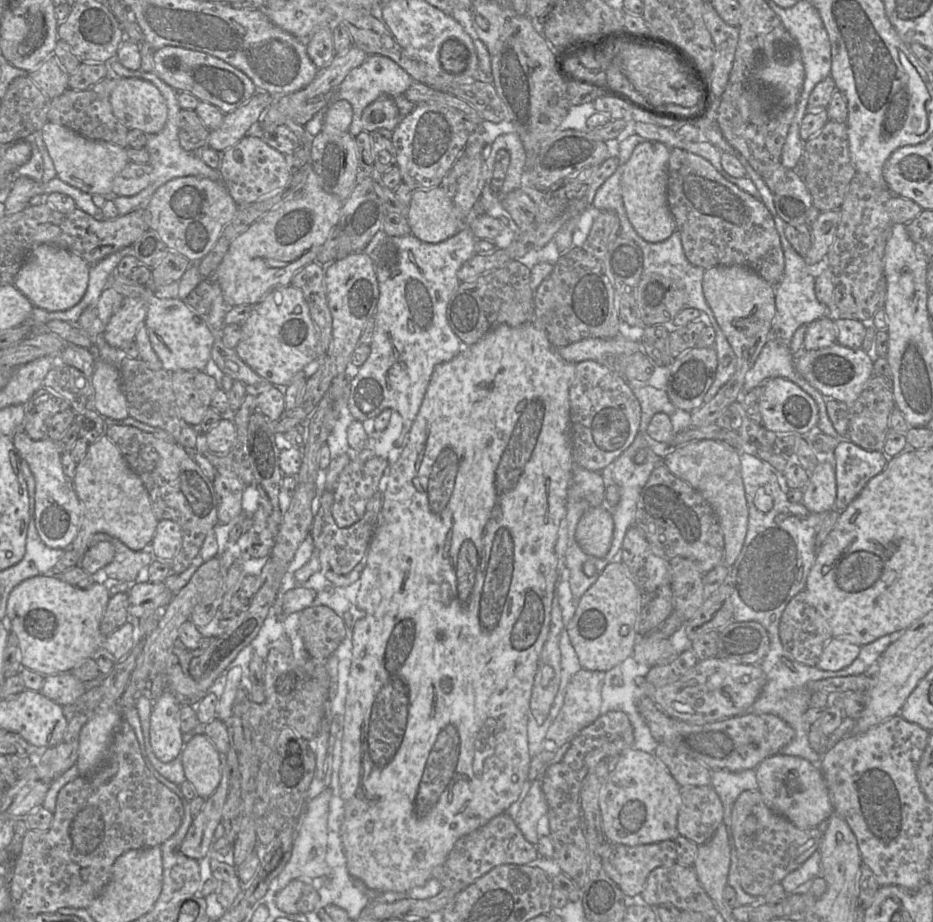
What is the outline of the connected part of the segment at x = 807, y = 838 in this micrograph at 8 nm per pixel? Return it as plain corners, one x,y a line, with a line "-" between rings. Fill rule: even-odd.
759,790
742,792
733,804
731,817
731,835
737,851
740,884
751,896
764,897
773,884
780,883
815,851
819,851
821,831
818,828
798,828
774,811
-
749,816
756,818
756,830
753,833
746,833
744,828
744,822

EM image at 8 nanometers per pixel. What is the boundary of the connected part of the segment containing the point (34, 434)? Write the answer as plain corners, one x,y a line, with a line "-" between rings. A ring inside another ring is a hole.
44,385
23,405
25,417
22,429
36,441
47,438
48,428
55,414
71,408
65,397

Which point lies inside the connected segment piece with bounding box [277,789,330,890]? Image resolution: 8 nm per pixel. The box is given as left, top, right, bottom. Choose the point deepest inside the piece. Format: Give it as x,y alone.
308,858

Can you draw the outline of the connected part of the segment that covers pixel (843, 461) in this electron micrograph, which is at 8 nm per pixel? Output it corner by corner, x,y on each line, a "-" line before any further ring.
840,442
834,451
836,466
835,509
843,511
860,494
868,481
881,473
893,458
881,451
868,451
856,444

